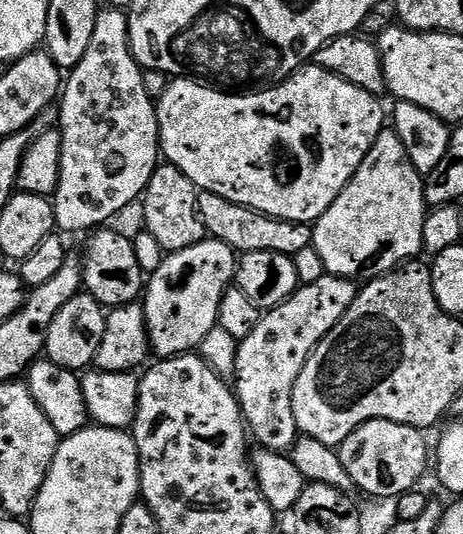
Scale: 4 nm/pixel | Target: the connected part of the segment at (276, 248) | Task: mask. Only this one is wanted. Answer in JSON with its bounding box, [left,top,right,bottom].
[197,191,312,257]

